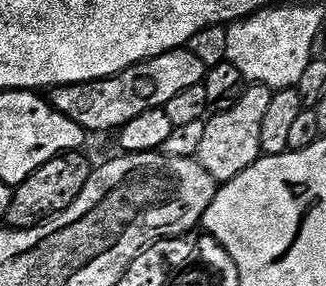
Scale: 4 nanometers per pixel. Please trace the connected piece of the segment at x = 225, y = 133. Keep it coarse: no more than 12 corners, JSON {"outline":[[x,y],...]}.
{"outline":[[249,85],[204,122],[196,158],[218,184],[262,157],[273,91]]}

